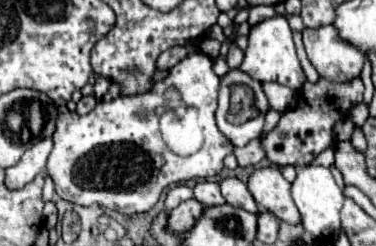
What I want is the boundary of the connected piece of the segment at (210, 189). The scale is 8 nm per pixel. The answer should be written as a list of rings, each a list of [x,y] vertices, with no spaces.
[[[198,181],[194,185],[194,197],[210,207],[224,203],[224,197],[220,195],[220,187],[214,181]]]

